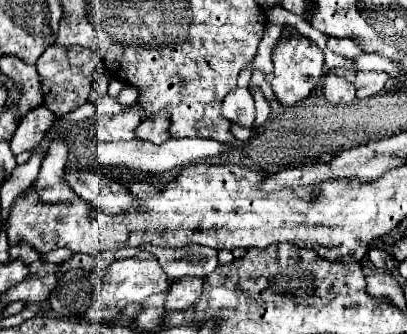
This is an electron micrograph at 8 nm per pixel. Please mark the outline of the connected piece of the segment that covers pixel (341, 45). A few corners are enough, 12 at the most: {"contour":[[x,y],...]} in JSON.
{"contour":[[327,38],[327,48],[343,58],[361,54],[353,40]]}

